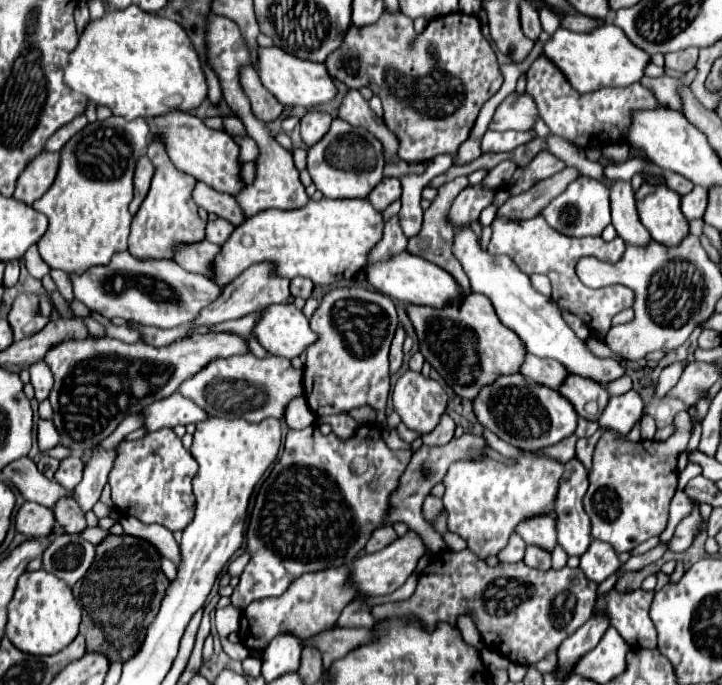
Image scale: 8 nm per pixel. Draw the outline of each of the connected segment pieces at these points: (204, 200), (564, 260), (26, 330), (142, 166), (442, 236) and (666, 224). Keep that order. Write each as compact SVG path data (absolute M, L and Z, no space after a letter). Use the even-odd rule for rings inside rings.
M196 183L194 187L194 201L198 207L204 207L208 213L216 213L218 217L230 221L234 227L242 225L246 221L244 211L236 203L236 199L228 193L220 193L206 183Z
M496 217L492 221L492 239L490 239L488 251L504 253L504 255L512 257L512 261L516 261L516 265L526 275L542 273L542 275L550 277L554 303L560 309L568 309L570 313L580 317L592 333L608 333L612 317L618 311L632 307L632 303L634 303L634 293L628 287L612 285L612 287L604 287L604 289L590 289L578 279L578 275L574 271L578 259L584 255L594 255L598 259L606 259L606 261L614 263L624 253L624 241L620 237L612 239L610 243L606 243L602 237L574 239L574 237L562 237L562 233L554 233L554 229L550 229L546 225L546 221L542 221L542 217L534 217L534 219L526 219L526 221Z
M20 293L14 303L12 309L8 313L8 323L14 331L16 341L34 335L36 331L40 331L50 319L40 315L38 309L38 295L36 293Z
M142 155L136 163L136 171L134 171L134 199L130 203L130 213L136 215L140 203L144 201L148 189L150 189L150 181L154 175L154 165L150 163L150 159L146 155Z
M456 177L454 181L444 183L444 185L438 189L438 195L436 195L436 199L432 201L430 209L424 211L424 225L422 225L422 231L420 231L416 237L412 237L412 239L408 241L408 251L410 251L410 253L420 255L420 257L424 257L426 261L436 263L438 267L442 267L444 271L448 271L464 291L470 289L470 283L468 283L468 277L466 277L462 265L458 265L458 259L452 255L454 227L452 227L450 221L448 221L448 211L450 211L452 201L456 199L456 195L458 195L462 189L466 189L468 185L470 185L470 183L468 183L468 177Z
M648 181L642 183L642 187L636 191L636 207L642 225L648 229L650 237L662 245L678 245L680 237L688 235L688 221L682 217L682 211L678 209L680 195L674 193L668 185L652 185Z

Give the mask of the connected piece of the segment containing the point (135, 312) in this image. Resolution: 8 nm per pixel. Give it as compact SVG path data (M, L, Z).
M128 251L114 255L110 265L94 267L80 277L70 277L74 285L74 297L102 317L122 317L134 325L160 329L192 323L200 311L222 293L214 281L190 273L174 261L138 261L136 257L130 257Z

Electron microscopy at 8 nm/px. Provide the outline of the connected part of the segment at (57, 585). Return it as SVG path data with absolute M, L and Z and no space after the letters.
M44 569L22 573L14 591L14 597L8 605L8 625L6 637L16 649L28 655L54 655L74 641L80 627L80 605L76 603L72 589L46 573Z

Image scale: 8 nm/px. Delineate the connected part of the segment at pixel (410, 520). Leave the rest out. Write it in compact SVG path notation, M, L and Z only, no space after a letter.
M462 435L460 439L452 439L450 443L442 445L442 447L428 447L428 445L422 445L418 451L414 451L406 471L402 473L400 477L400 483L398 483L398 489L394 489L394 493L390 495L390 513L384 517L386 519L386 525L394 525L398 521L404 521L412 531L416 531L418 535L422 535L424 543L428 545L428 549L432 549L432 553L440 553L444 549L448 549L446 541L442 539L442 535L430 527L424 517L422 517L422 503L426 499L426 495L432 491L434 485L438 485L442 481L442 477L446 475L450 463L454 463L456 459L470 459L470 457L484 457L482 455L482 449L486 447L486 441L480 437L480 435Z

